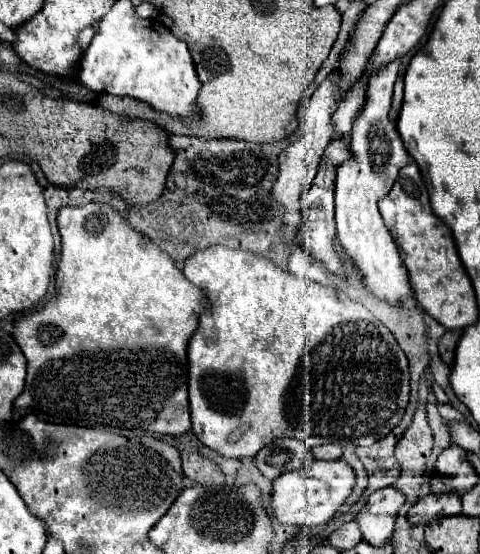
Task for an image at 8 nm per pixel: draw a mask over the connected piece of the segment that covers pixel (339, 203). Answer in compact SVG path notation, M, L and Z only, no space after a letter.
M401 58L399 62L391 62L391 66L383 66L383 70L379 70L379 74L375 74L375 78L371 78L371 82L367 82L367 102L363 106L363 110L359 112L359 118L355 118L353 122L353 130L351 130L351 140L349 140L349 150L351 150L351 158L345 160L341 166L337 166L337 178L335 178L335 220L337 220L337 238L345 250L345 254L355 262L355 266L361 270L365 286L369 288L371 294L375 294L381 300L387 302L399 302L399 298L403 296L413 296L411 292L411 284L407 278L407 270L399 258L397 246L389 234L389 230L383 224L383 218L379 214L377 202L383 198L383 194L387 194L399 174L399 170L403 166L409 164L409 154L403 146L403 140L399 138L399 130L395 120L391 120L389 112L391 112L391 98L393 98L393 84L397 78L397 70L399 70Z

